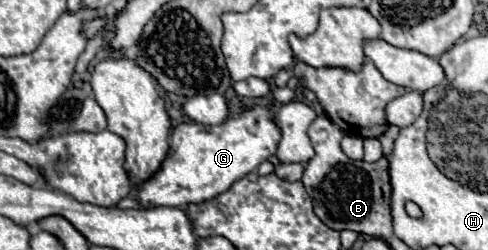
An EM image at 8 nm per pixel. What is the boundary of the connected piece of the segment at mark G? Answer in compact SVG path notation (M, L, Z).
M252 105L240 111L236 117L228 117L224 123L214 127L204 127L200 123L180 123L172 131L172 143L168 157L164 159L160 171L138 187L138 197L142 207L184 207L188 203L202 203L214 199L216 195L228 191L234 181L242 179L246 173L254 171L262 161L276 153L276 147L282 139L282 131L274 121L274 115L266 105Z

